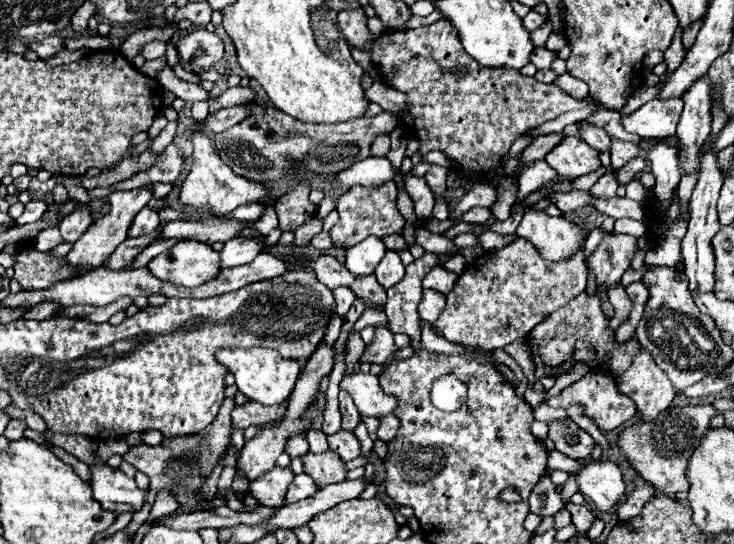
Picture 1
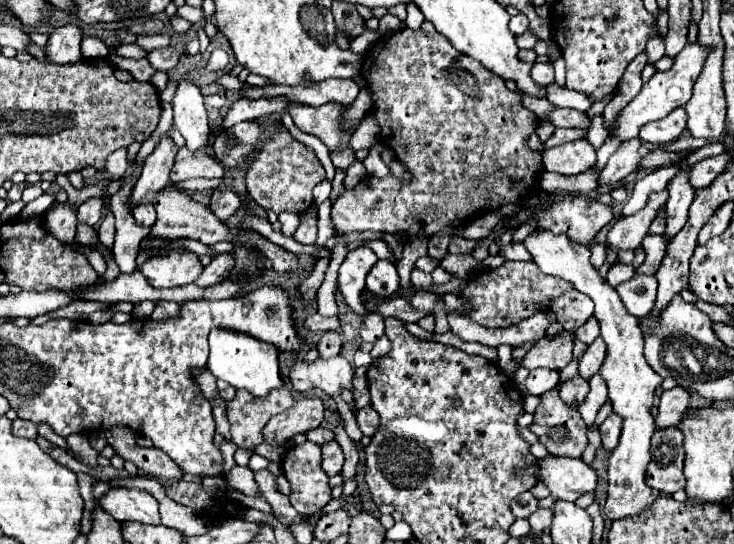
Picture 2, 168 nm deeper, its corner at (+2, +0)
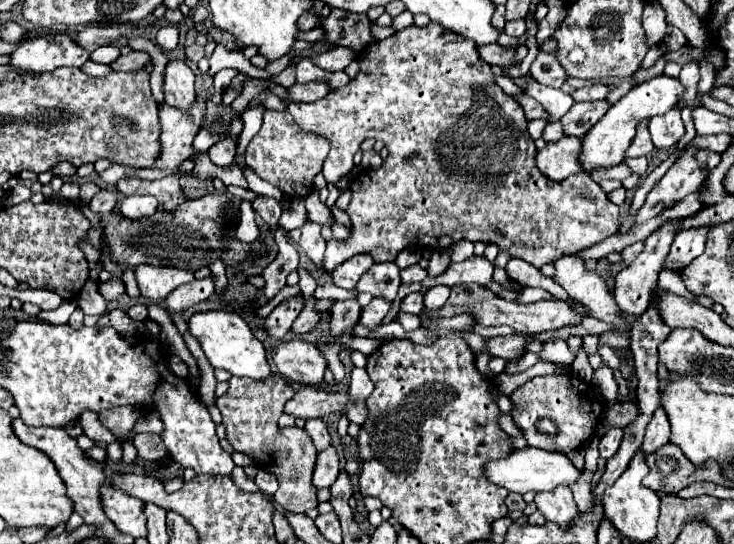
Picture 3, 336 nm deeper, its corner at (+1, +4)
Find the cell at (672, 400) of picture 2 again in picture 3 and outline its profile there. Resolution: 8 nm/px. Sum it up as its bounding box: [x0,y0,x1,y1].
[643,407,669,453]

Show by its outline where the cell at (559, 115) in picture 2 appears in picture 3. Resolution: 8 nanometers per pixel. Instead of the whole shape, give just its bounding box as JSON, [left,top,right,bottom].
[517,95,549,121]

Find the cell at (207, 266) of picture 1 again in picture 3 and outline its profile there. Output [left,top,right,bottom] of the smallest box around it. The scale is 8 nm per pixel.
[135,265,195,301]

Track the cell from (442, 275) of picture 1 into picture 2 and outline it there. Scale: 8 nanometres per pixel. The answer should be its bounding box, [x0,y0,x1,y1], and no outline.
[410,269,432,287]

